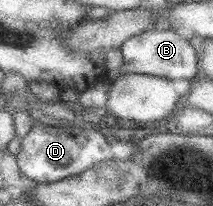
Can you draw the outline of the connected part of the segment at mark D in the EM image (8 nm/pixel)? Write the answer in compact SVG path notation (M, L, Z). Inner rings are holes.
M39 121L22 141L22 149L16 155L18 164L29 179L41 184L79 175L101 162L114 159L109 141L102 135L103 131L83 129L80 122L53 127Z

